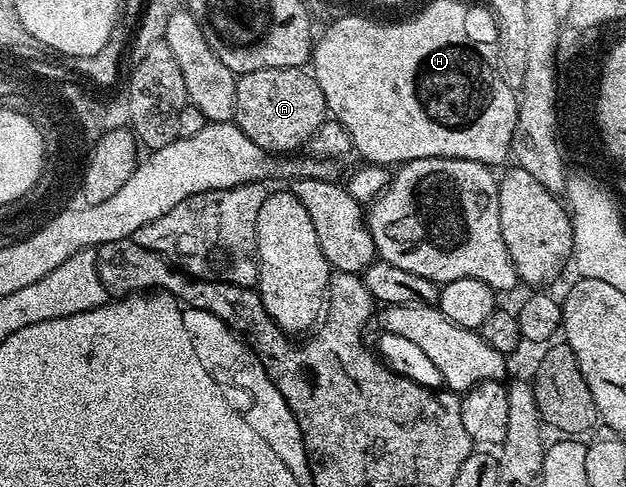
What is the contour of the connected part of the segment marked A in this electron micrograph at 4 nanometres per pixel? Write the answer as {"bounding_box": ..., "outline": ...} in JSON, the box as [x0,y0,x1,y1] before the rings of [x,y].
{"bounding_box":[232,67,327,153],"outline":[[[276,67],[275,69],[259,69],[246,75],[237,76],[235,89],[235,109],[232,122],[236,123],[255,145],[270,153],[293,153],[296,147],[304,148],[310,137],[319,129],[319,125],[327,118],[327,108],[323,89],[319,89],[317,80],[308,70],[300,67]]]}

